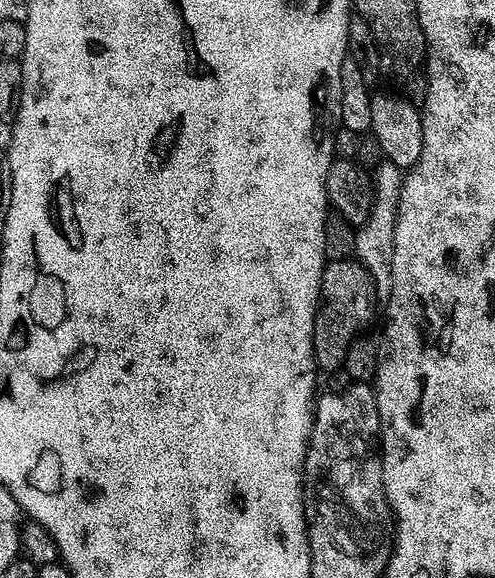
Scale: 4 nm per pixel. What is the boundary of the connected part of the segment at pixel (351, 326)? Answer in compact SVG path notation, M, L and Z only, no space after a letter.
M358 258L331 259L323 269L323 285L319 289L321 300L315 315L313 333L314 362L323 373L338 371L349 353L349 345L360 338L363 326L375 315L375 281Z

